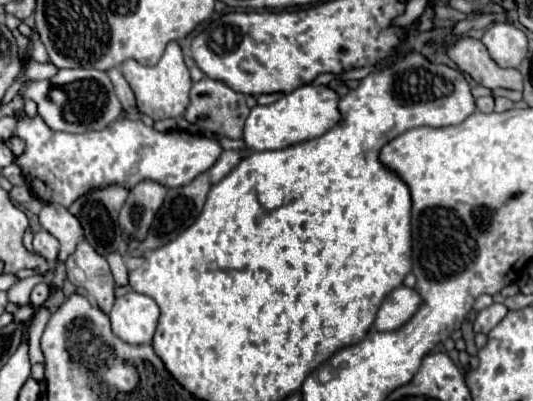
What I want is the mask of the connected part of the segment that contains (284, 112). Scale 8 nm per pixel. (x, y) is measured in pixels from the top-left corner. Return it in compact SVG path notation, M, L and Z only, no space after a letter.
M305 85L289 95L283 95L271 105L255 105L251 109L251 115L247 117L243 131L245 147L249 151L285 149L289 145L321 137L321 133L329 131L341 119L339 99L339 93L327 85Z

